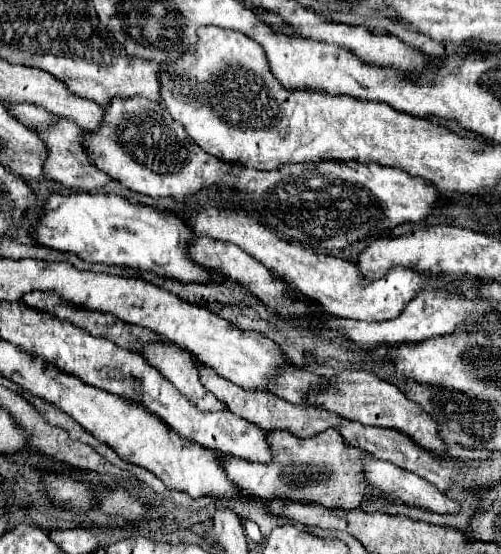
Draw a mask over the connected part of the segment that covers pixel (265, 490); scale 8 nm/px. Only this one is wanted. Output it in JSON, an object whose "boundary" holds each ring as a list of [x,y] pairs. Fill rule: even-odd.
{"boundary":[[[327,429],[315,437],[299,439],[287,431],[271,431],[271,447],[275,451],[275,463],[259,465],[247,463],[235,457],[223,457],[223,467],[227,477],[245,493],[259,499],[291,499],[291,501],[311,501],[325,507],[345,507],[353,509],[365,495],[375,495],[371,487],[363,487],[359,479],[347,475],[343,467],[343,437],[335,429]]]}

